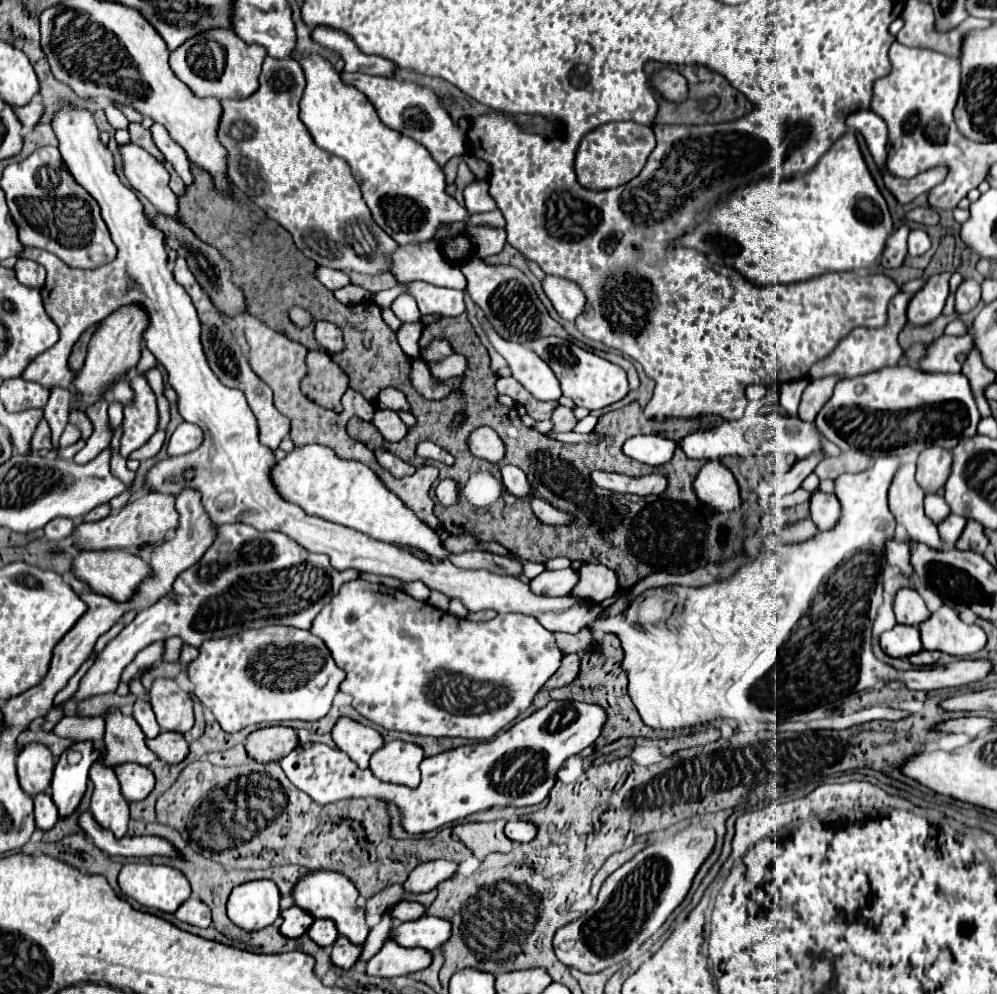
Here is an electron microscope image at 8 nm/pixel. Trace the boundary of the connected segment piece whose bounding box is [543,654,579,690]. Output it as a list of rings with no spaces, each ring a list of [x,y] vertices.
[[[577,654],[563,656],[563,662],[561,662],[559,670],[543,684],[543,688],[549,688],[551,690],[551,688],[561,688],[567,682],[573,682],[577,670],[579,670],[579,656]]]

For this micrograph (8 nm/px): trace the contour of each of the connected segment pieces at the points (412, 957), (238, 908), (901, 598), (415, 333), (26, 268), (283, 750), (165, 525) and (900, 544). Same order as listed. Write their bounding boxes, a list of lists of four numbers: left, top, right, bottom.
[[367,940,431,978],[227,880,281,932],[893,588,931,626],[397,324,421,360],[15,260,45,288],[245,726,295,762],[73,490,177,550],[885,538,913,578]]

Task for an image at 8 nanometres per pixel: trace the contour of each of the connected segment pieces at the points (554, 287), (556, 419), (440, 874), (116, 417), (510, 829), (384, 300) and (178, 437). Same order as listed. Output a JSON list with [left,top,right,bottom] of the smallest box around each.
[[543,274,585,322],[551,406,577,432],[403,860,457,894],[109,402,123,432],[505,820,539,842],[375,288,397,308],[167,422,203,456]]

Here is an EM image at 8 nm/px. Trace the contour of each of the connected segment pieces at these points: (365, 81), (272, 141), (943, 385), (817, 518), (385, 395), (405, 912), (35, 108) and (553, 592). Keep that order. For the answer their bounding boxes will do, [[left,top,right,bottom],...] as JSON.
[[341,72,465,166],[219,58,397,274],[817,366,981,454],[811,492,841,530],[377,388,409,410],[391,900,427,922],[15,94,43,130],[529,570,579,596]]

